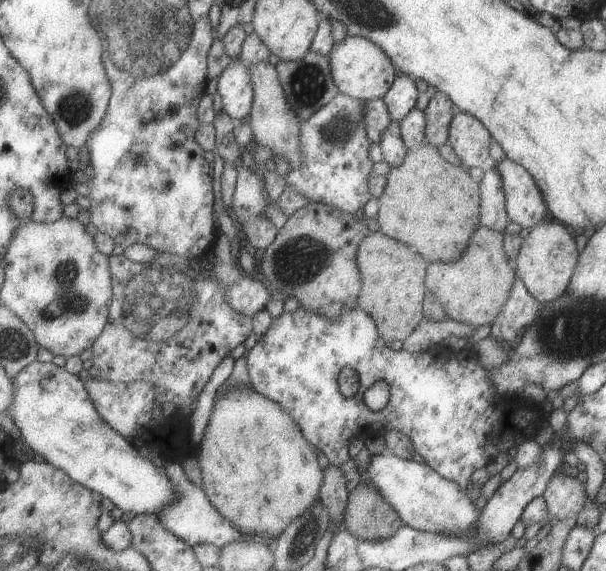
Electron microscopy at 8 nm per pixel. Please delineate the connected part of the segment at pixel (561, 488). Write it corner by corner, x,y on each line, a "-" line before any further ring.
562,472
550,479
541,495
545,500
548,516
557,520
576,517
587,499
585,485

